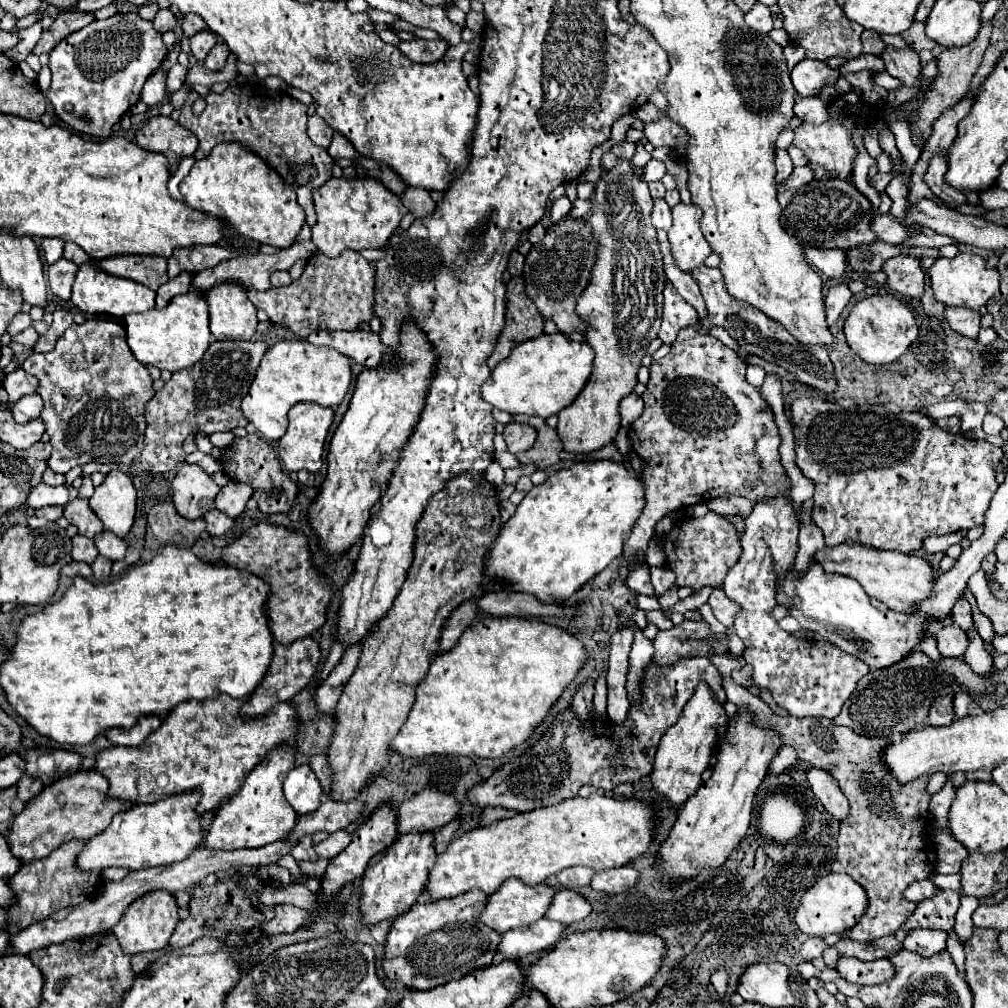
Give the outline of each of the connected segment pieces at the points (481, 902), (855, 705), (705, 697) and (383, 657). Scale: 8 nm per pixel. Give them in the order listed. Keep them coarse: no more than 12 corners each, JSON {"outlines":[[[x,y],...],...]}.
{"outlines":[[[489,895],[415,903],[393,921],[383,969],[429,991],[489,967]],[[913,651],[859,683],[835,725],[887,737],[925,725],[933,699],[997,687],[963,659]],[[697,687],[663,735],[651,781],[673,807],[701,785],[725,705]],[[483,473],[429,499],[327,751],[331,801],[389,765],[445,619],[477,595],[499,501]]]}

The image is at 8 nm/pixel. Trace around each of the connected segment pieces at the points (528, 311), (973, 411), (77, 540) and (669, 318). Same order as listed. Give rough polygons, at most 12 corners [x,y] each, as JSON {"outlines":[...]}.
{"outlines":[[[523,279],[507,283],[507,317],[487,359],[489,369],[517,343],[543,333],[543,317]],[[941,401],[921,407],[929,419],[957,415],[965,437],[985,439],[987,407],[975,401]],[[83,535],[73,537],[73,561],[93,563],[97,547]],[[665,285],[659,339],[673,345],[677,333],[697,323],[697,311]]]}

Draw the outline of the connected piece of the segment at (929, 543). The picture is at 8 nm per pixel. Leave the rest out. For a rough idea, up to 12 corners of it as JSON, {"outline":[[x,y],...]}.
{"outline":[[961,533],[927,537],[925,553],[943,553],[949,545],[961,543]]}

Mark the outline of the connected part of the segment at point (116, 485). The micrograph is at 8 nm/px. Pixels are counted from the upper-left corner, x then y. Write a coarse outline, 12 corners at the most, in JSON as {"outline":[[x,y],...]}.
{"outline":[[123,471],[107,473],[89,507],[123,539],[137,493]]}

